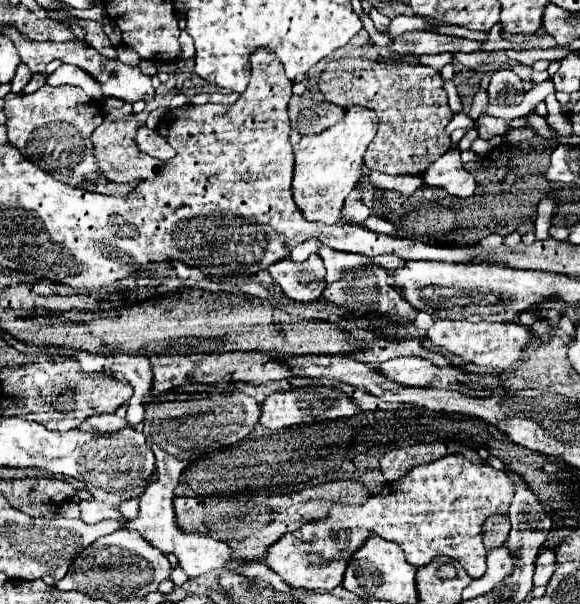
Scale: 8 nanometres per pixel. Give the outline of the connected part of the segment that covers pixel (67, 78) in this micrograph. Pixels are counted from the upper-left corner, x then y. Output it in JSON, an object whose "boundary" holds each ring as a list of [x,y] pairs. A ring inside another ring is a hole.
{"boundary":[[[62,65],[58,67],[52,75],[48,75],[48,83],[50,85],[76,85],[80,89],[84,89],[84,93],[94,99],[94,101],[100,101],[102,99],[102,91],[100,91],[100,85],[86,73],[82,71],[80,67],[74,67],[74,65]]]}

